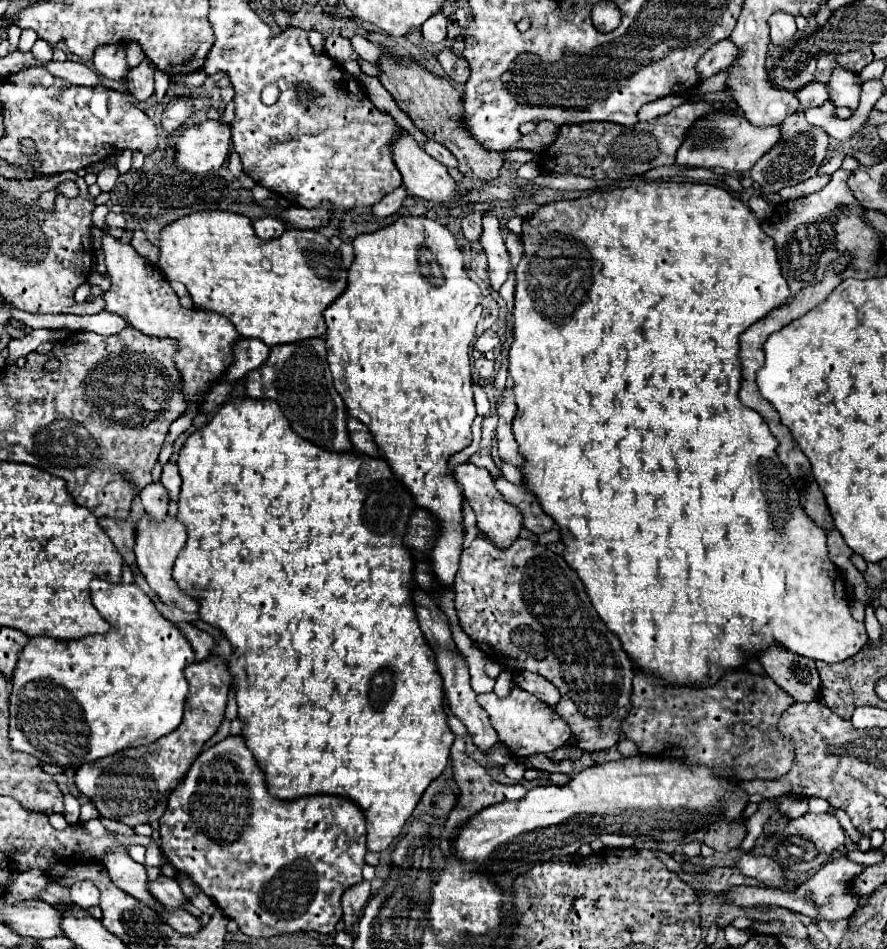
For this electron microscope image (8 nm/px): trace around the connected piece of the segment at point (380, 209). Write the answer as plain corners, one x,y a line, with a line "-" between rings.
401,186
401,188
393,190
391,194
387,194
379,204
375,204
375,206
373,206
373,214
375,214
377,218
385,218
385,216
389,216
389,214
395,214
395,212
401,208
401,204
403,204
405,198
407,198
407,190

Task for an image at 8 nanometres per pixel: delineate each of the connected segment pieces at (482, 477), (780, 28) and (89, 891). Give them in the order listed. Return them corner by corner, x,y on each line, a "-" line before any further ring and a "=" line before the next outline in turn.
465,462
465,464
459,464
455,466
455,480
463,486
463,494
465,498
469,500
471,508
475,510
477,514
477,524
479,524
479,530
491,540
495,542
499,548
507,548
511,546
517,538
519,538
519,530
523,528
523,516
519,512
517,506
509,504
501,492
495,488
495,480
493,476
487,472
487,468
479,468
471,462
=
775,12
769,18
769,26
771,26
771,42
777,44
779,48
787,50
797,40
797,26
791,14
=
75,882
71,886
71,900
79,906
79,908
91,908
99,904
99,890
97,886
93,886
91,882

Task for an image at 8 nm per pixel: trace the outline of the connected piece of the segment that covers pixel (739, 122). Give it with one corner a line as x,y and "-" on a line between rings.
711,110
709,116
701,116
687,130
687,136
677,152
677,164
697,168
723,168
727,172
747,174
759,158
763,158
779,142
779,126
755,128
745,116
731,110

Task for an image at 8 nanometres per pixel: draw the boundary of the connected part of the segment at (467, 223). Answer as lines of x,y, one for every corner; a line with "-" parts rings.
469,212
461,222
467,240
477,240
481,234
481,212

